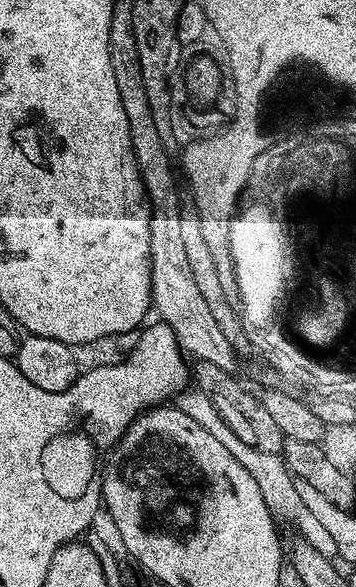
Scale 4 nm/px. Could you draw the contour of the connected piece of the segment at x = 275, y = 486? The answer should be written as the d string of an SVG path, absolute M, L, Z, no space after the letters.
M187 388L177 395L176 406L177 409L184 412L184 416L192 416L192 420L196 420L196 424L200 424L204 432L212 432L212 436L216 436L216 440L220 440L220 444L224 444L224 448L228 448L228 452L232 452L232 456L236 456L240 464L244 464L244 472L248 472L248 476L256 480L256 485L260 487L260 496L264 496L264 504L275 519L281 523L282 521L288 522L291 528L298 533L297 537L312 548L316 548L320 556L333 559L337 555L336 544L333 543L332 536L328 536L324 524L320 524L320 520L316 520L316 516L308 512L308 504L300 500L300 492L296 492L296 479L286 467L282 454L256 452L256 448L248 448L248 444L244 444L244 440L240 440L240 436L236 436L236 432L232 432L228 424L224 424L224 416L216 412L216 404L212 404L212 400L208 400L208 396L204 396L204 392L196 388Z

